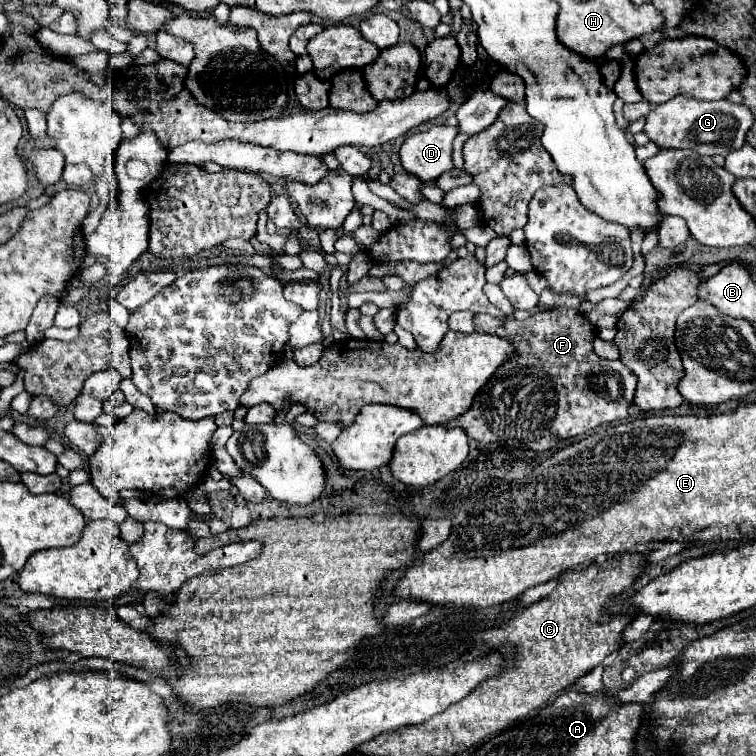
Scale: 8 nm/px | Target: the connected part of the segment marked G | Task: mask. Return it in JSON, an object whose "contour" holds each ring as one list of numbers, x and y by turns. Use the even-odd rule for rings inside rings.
{"contour":[[674,96,664,104,656,104,648,116,644,132,646,136,658,144,660,148,696,148,698,154,704,156,726,156,734,148,742,148,746,132,754,124,752,112,742,104,742,114,738,112,738,104,728,100,706,102,706,100,690,100,686,96]]}

